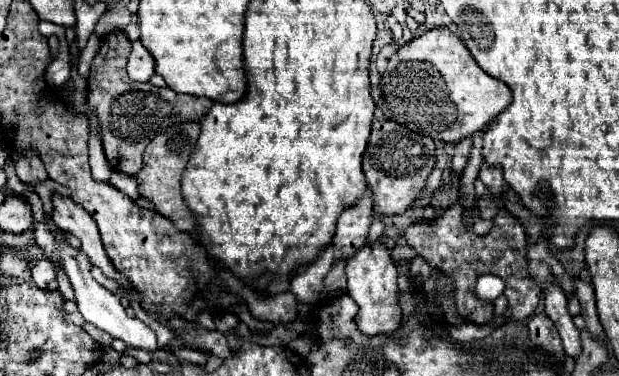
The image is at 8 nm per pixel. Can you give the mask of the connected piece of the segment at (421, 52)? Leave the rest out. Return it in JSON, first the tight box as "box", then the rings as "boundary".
{"box":[377,27,511,143],"boundary":[[[435,27],[391,55],[387,71],[381,75],[381,97],[377,107],[387,119],[397,121],[411,131],[435,141],[459,143],[475,131],[485,129],[509,101],[511,89],[503,81],[487,75],[449,27]]]}

